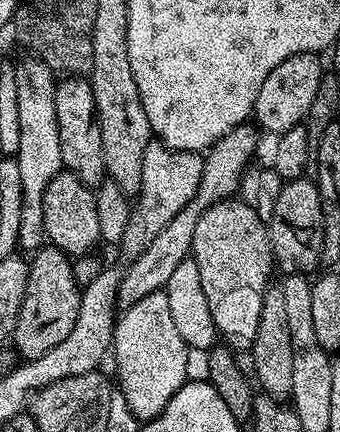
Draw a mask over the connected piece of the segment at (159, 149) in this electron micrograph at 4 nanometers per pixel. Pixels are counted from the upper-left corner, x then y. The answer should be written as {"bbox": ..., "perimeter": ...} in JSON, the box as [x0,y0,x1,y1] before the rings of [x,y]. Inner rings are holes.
{"bbox":[119,142,203,262],"perimeter":[[[150,142],[143,154],[141,188],[135,193],[135,207],[129,213],[129,221],[119,245],[122,261],[128,262],[139,258],[151,238],[191,202],[195,190],[199,190],[199,178],[203,174],[203,159],[195,152],[174,152],[172,148],[160,142]],[[137,200],[137,204],[136,204]]]}

